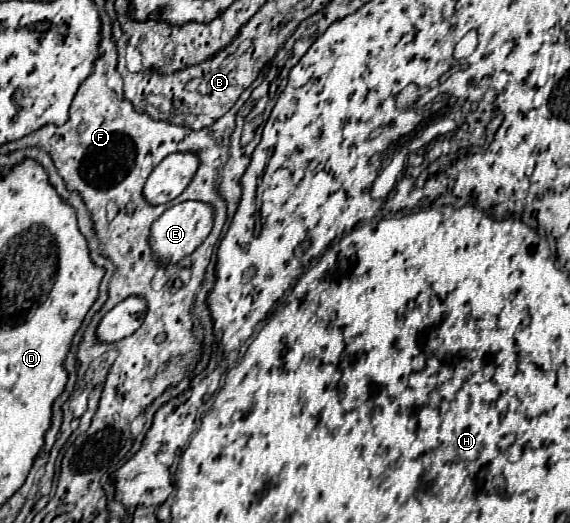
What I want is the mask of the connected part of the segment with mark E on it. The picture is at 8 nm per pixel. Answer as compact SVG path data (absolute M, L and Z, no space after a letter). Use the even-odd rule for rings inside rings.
M185 201L179 205L169 207L153 225L149 235L149 245L153 251L153 257L161 265L173 265L179 263L183 257L191 255L209 235L213 227L213 209L207 203L201 201Z

